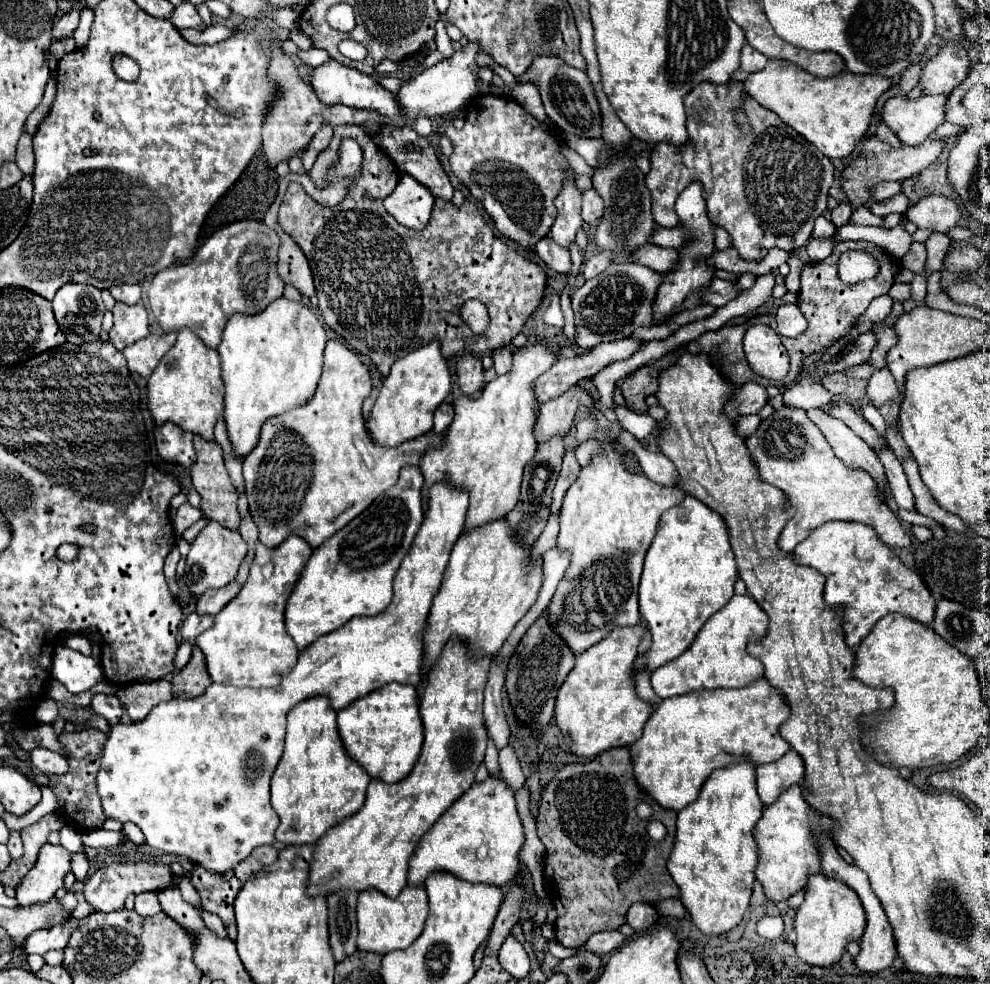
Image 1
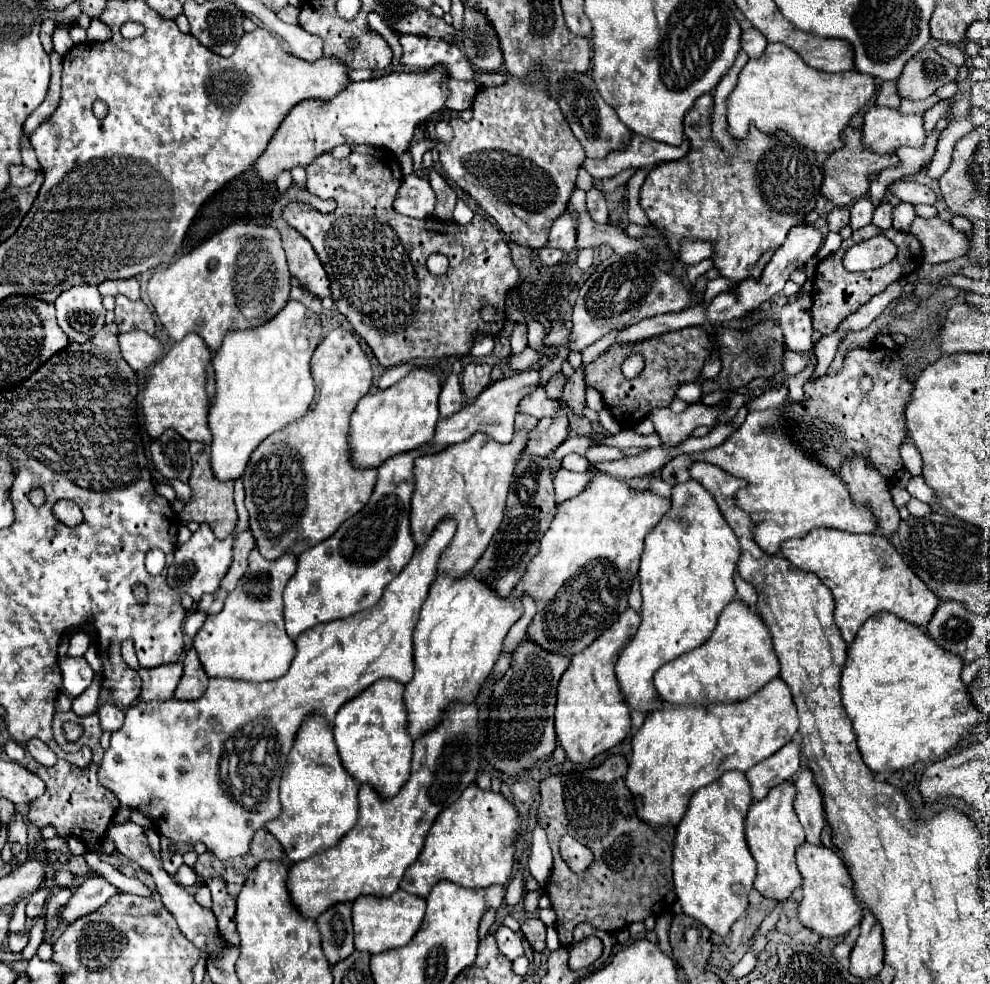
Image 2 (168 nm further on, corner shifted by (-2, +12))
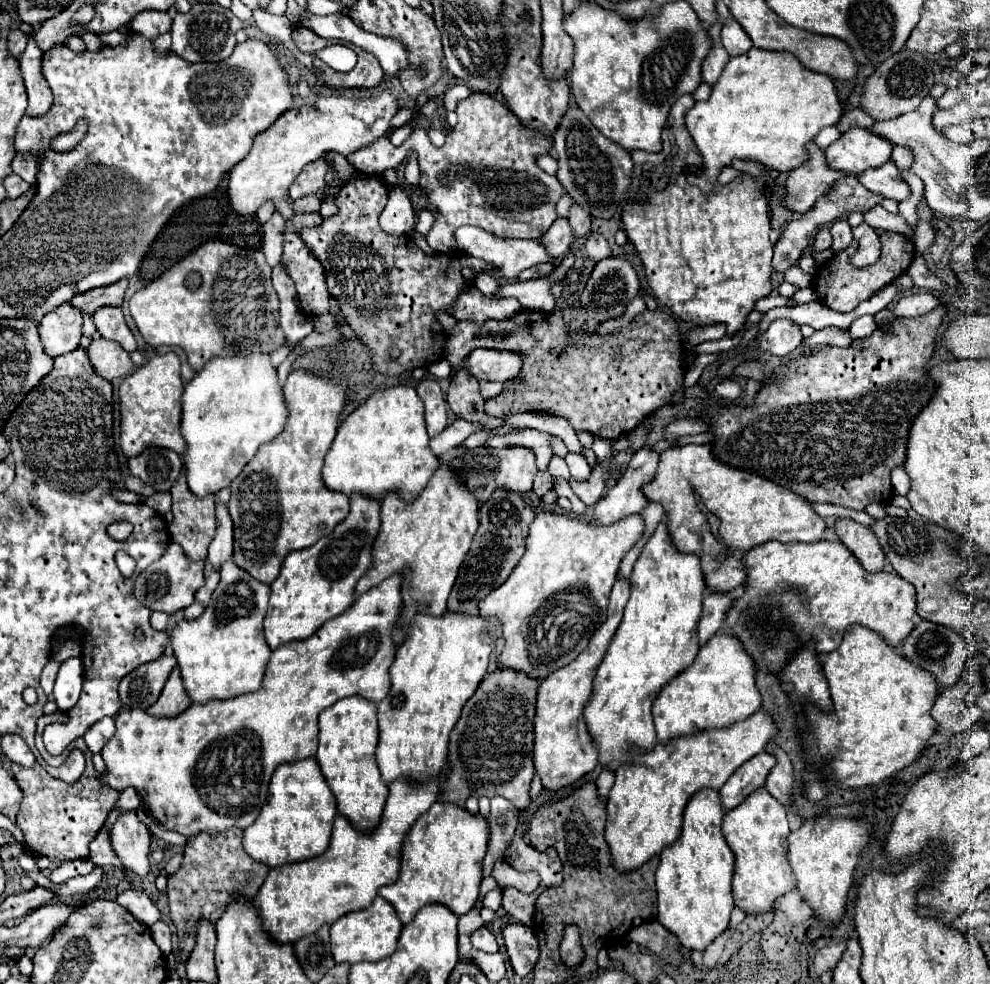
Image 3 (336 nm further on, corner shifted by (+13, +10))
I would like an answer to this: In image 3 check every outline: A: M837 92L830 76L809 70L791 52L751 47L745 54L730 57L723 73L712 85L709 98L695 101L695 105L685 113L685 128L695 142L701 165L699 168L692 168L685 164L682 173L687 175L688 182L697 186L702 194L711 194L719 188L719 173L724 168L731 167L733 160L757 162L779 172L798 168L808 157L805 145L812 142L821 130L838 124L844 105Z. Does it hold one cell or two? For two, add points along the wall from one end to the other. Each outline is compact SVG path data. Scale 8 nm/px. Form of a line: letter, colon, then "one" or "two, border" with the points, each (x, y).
A: one

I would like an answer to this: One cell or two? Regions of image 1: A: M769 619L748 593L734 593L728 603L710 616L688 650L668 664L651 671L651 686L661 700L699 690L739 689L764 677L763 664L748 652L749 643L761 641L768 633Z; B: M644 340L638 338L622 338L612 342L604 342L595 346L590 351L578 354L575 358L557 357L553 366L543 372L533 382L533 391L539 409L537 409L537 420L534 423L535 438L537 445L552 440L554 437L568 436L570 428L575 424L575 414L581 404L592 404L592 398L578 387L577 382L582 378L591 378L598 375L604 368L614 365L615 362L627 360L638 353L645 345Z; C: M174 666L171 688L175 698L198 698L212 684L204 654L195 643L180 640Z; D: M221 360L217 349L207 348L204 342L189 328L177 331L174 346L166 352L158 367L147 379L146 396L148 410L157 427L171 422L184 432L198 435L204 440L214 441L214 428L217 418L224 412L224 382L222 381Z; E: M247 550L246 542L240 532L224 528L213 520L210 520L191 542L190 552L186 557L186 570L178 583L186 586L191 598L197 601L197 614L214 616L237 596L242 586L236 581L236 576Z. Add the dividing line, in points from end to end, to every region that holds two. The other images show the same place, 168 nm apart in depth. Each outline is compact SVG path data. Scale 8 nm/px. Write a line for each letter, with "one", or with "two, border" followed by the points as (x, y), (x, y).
A: one
B: two, border (576, 385), (572, 385), (558, 397), (547, 400), (539, 405)
C: two, border (195, 645), (187, 662), (175, 671)
D: one
E: two, border (235, 579), (221, 587), (206, 590), (196, 600)

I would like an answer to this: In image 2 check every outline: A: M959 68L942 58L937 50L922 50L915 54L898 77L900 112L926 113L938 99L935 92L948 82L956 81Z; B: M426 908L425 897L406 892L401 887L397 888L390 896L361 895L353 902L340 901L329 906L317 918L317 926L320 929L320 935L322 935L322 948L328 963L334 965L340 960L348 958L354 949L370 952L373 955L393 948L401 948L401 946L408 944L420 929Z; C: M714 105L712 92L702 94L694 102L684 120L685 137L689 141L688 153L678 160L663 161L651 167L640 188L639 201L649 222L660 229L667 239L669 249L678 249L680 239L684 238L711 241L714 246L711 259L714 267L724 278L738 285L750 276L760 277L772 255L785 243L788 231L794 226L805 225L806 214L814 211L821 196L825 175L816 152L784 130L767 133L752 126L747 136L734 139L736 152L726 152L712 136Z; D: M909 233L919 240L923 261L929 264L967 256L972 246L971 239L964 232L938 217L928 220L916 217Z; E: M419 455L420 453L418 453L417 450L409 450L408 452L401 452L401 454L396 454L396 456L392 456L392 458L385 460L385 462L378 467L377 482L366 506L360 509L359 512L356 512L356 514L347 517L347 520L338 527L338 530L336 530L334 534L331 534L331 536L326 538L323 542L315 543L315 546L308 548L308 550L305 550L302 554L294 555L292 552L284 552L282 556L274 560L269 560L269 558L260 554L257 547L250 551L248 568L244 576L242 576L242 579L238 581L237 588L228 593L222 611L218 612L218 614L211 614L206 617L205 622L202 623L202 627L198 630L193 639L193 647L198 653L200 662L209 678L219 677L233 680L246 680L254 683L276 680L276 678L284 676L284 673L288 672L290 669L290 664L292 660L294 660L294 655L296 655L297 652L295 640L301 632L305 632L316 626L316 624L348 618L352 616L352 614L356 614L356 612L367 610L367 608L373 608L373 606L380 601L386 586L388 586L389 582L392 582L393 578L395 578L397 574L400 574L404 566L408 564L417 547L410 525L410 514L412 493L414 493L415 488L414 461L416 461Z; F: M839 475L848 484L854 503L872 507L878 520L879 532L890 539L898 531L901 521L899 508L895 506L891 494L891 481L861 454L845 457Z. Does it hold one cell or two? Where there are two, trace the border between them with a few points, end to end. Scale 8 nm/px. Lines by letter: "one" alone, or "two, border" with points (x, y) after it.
A: two, border (933, 96), (931, 95), (920, 100), (914, 99), (911, 96), (901, 97)
B: two, border (353, 902), (351, 921), (355, 948)
C: one
D: one
E: two, border (297, 555), (296, 569), (282, 591), (284, 628), (294, 640)
F: one

